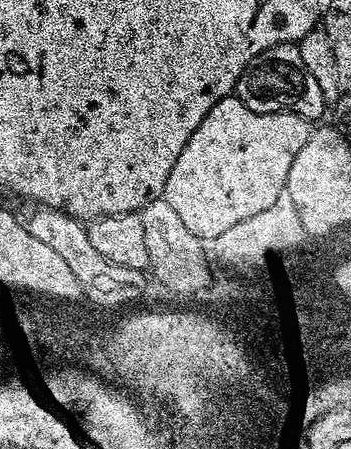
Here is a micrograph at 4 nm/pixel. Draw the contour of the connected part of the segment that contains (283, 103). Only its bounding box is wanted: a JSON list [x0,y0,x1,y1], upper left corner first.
[236,42,328,120]

